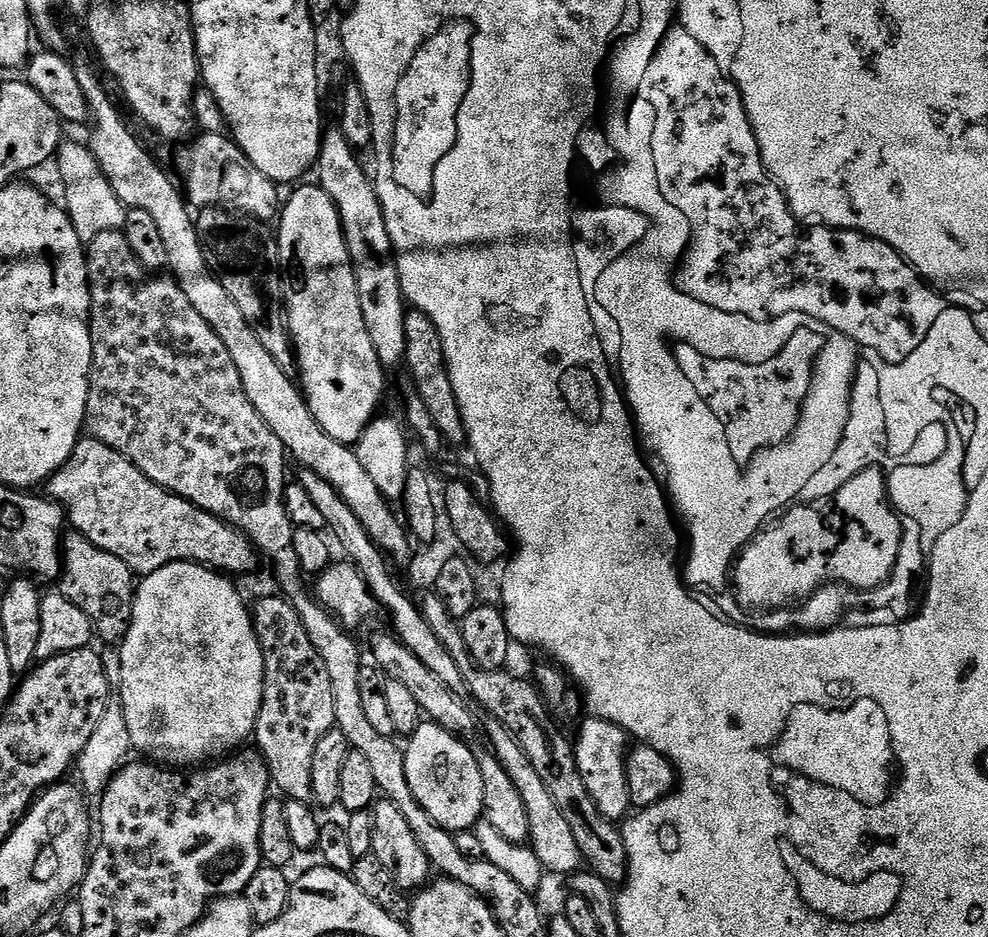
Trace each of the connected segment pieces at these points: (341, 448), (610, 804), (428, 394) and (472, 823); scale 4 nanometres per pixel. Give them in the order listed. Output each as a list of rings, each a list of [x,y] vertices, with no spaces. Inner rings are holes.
[[[82,66],[76,68],[76,74],[82,92],[88,99],[90,127],[92,126],[90,147],[102,174],[110,186],[114,186],[114,194],[118,194],[125,208],[146,210],[146,214],[153,216],[158,231],[162,234],[162,243],[166,245],[167,271],[178,282],[178,286],[182,286],[186,298],[190,298],[194,305],[194,310],[198,310],[198,314],[210,322],[214,334],[222,338],[230,358],[234,358],[234,366],[238,366],[238,374],[242,374],[242,390],[246,390],[246,398],[250,398],[254,410],[262,414],[262,422],[266,422],[266,426],[278,434],[278,442],[282,442],[285,453],[291,459],[293,456],[303,471],[318,474],[318,478],[334,486],[342,502],[354,510],[358,522],[366,526],[366,534],[370,534],[370,538],[374,538],[374,542],[384,549],[387,559],[393,565],[407,565],[414,553],[414,544],[403,519],[378,490],[378,485],[363,468],[362,462],[358,462],[355,447],[330,438],[330,434],[318,426],[318,418],[314,418],[297,381],[288,376],[282,366],[278,366],[278,362],[274,362],[274,357],[263,348],[258,334],[250,330],[250,322],[246,322],[242,310],[238,310],[234,298],[226,294],[222,282],[206,262],[193,213],[177,181],[172,181],[164,173],[163,166],[140,145],[139,138],[128,129],[115,102],[108,97],[103,82],[90,69]]]
[[[589,715],[587,719],[579,721],[580,733],[574,736],[578,774],[582,774],[582,782],[590,798],[594,798],[594,806],[598,806],[598,810],[602,810],[608,820],[623,821],[632,808],[632,795],[626,782],[626,757],[630,751],[630,737],[627,731],[614,722],[593,715]]]
[[[415,310],[406,311],[406,354],[404,364],[408,368],[410,381],[417,388],[417,394],[426,404],[431,418],[438,426],[442,436],[449,445],[464,444],[466,433],[464,419],[458,406],[458,398],[454,394],[454,386],[450,382],[450,370],[446,362],[446,354],[442,350],[442,334],[438,334],[438,326],[426,318],[426,314]]]
[[[424,722],[413,736],[407,737],[404,748],[406,782],[410,782],[414,798],[418,798],[418,806],[422,806],[438,826],[453,834],[475,829],[484,815],[482,770],[478,770],[472,748],[464,743],[461,737],[447,732],[439,724]]]

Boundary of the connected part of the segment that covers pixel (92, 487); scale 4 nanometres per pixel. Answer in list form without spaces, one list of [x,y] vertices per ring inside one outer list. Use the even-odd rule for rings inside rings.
[[[82,438],[66,463],[46,481],[47,488],[47,495],[64,509],[67,523],[75,531],[94,542],[94,546],[114,554],[114,558],[122,558],[122,562],[126,562],[133,573],[147,574],[167,564],[187,560],[193,564],[203,564],[205,568],[215,568],[217,572],[233,574],[250,571],[258,561],[252,541],[243,532],[150,482],[150,478],[146,478],[138,466],[100,440]]]

